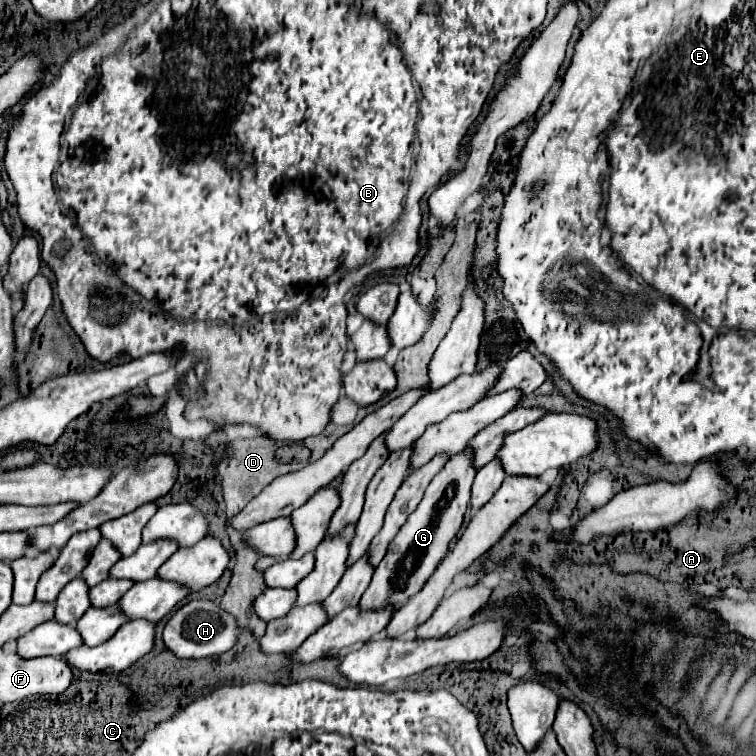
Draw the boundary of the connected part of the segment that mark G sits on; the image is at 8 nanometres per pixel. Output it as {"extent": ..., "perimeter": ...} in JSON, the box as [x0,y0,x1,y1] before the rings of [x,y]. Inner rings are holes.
{"extent":[359,447,475,611],"perimeter":[[[465,447],[461,453],[451,455],[447,465],[433,477],[431,485],[425,491],[423,501],[409,515],[407,523],[401,527],[401,531],[389,545],[387,555],[375,569],[373,579],[359,601],[361,611],[375,611],[375,607],[377,609],[393,607],[397,611],[411,595],[421,591],[425,581],[437,569],[439,561],[445,557],[449,541],[461,529],[463,515],[469,507],[473,477],[475,477],[473,451]]]}

